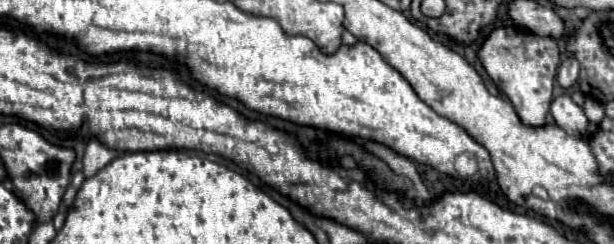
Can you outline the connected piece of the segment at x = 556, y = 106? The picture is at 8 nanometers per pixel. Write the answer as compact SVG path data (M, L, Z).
M559 95L551 103L551 115L555 123L567 133L567 135L585 135L587 133L587 117L583 115L581 107L573 103L571 95Z

